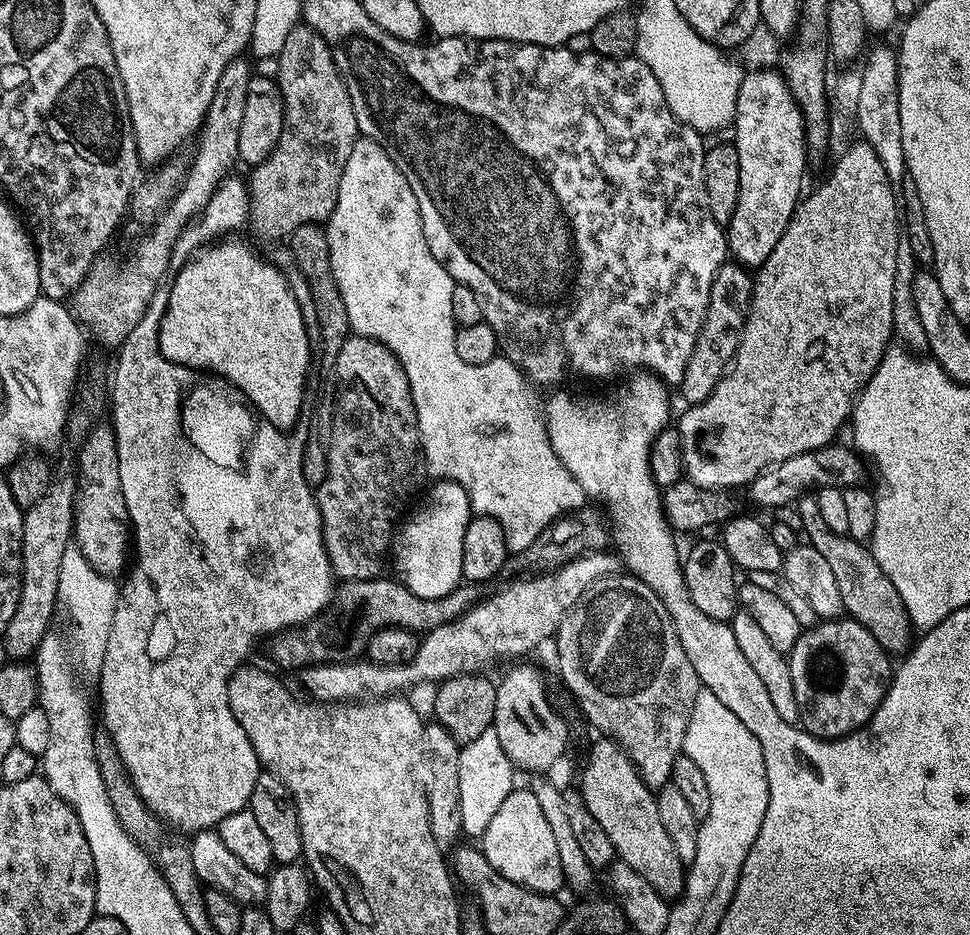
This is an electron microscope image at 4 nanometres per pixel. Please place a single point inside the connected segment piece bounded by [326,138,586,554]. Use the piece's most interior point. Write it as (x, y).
(479, 427)

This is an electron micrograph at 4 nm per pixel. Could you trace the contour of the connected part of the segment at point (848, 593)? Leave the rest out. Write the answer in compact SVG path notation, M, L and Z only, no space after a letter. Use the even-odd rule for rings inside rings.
M804 496L797 501L796 509L799 514L800 528L812 547L830 562L830 570L834 570L834 578L838 582L838 594L842 594L844 612L853 620L857 620L874 638L884 647L889 654L904 654L909 651L914 640L914 629L908 621L908 612L890 582L872 557L867 547L856 542L844 544L845 537L829 530L822 521L822 514L818 508L815 497ZM913 635L913 636L912 636Z

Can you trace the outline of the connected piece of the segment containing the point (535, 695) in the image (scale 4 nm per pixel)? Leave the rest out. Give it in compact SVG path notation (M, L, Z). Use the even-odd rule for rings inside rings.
M528 662L517 663L517 668L498 680L491 728L498 734L498 742L502 742L502 750L506 750L512 765L525 768L528 774L544 774L559 762L568 744L568 724L548 701L539 670L524 663Z

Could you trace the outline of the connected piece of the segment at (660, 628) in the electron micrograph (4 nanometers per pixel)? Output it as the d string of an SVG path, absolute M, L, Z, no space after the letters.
M609 574L594 582L562 618L554 637L556 668L585 718L600 731L597 733L615 740L631 758L644 784L659 790L671 781L674 758L682 755L690 710L694 710L694 698L702 685L658 594L635 576L623 575Z

